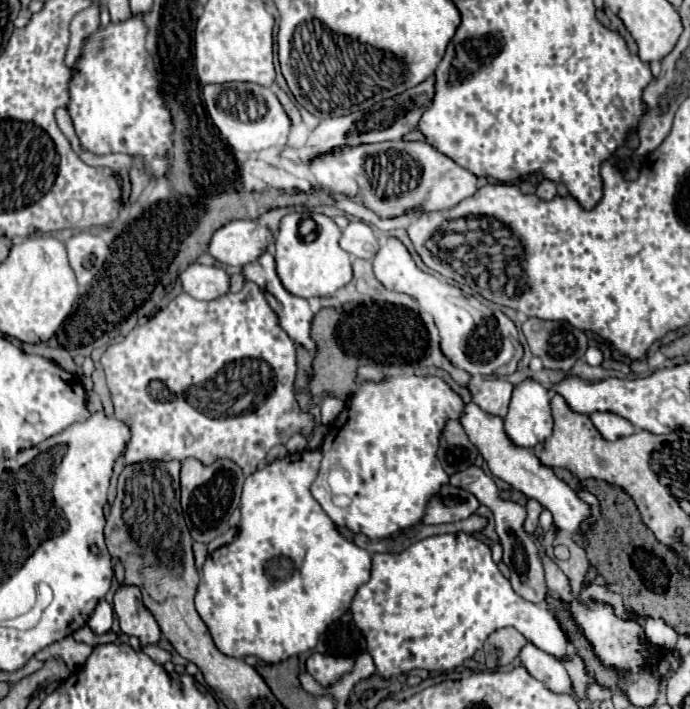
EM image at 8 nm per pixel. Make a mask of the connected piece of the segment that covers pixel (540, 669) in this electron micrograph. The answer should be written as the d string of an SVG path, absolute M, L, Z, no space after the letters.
M527 643L519 655L519 663L527 667L527 671L539 679L553 693L571 693L571 681L561 661L549 657L549 653L541 653L533 643Z

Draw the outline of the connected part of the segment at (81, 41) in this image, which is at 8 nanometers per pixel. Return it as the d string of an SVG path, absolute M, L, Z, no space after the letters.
M95 1L95 5L91 5L89 9L81 11L79 15L73 17L71 21L71 43L69 43L69 51L65 57L65 63L69 67L75 65L75 61L81 55L83 45L87 43L87 39L99 29L99 5Z

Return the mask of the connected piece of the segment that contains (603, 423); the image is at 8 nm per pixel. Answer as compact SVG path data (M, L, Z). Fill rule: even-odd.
M593 413L591 421L597 427L597 431L601 433L601 437L607 441L617 441L621 437L635 433L635 427L627 419L615 413Z

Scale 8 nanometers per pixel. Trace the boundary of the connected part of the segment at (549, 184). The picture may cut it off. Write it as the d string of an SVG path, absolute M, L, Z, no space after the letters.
M541 181L539 185L537 185L537 197L539 199L553 199L557 193L555 193L555 183L553 181Z

